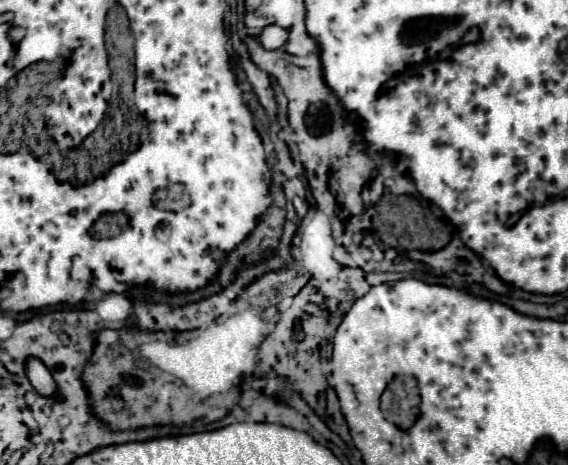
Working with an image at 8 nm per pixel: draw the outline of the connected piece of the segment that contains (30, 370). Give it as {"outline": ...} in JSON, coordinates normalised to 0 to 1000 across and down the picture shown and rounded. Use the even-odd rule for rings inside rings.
{"outline":[[[62,766],[48,770],[44,800],[48,800],[48,813],[55,817],[55,826],[69,839],[69,847],[93,847],[97,843],[97,826],[90,817],[90,800],[69,770],[62,770]]]}

